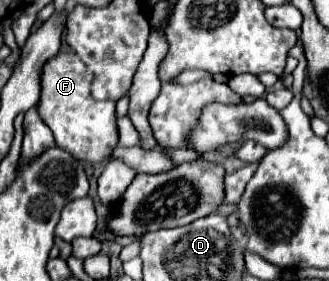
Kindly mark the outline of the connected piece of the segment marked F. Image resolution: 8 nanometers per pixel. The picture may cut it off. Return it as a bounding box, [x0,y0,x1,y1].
[38,51,118,165]

